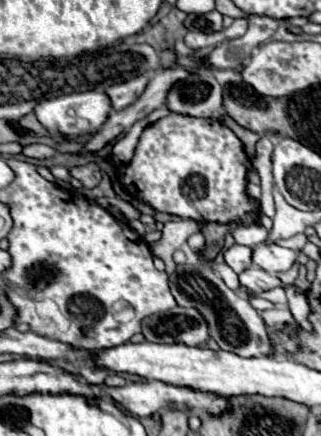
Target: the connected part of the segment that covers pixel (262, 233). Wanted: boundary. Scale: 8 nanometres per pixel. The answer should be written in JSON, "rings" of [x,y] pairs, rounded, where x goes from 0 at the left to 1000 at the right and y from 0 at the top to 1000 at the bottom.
{"rings":[[[782,511],[769,521],[751,521],[745,530],[726,530],[738,557],[751,562],[807,562],[832,548],[832,525],[813,511]]]}

